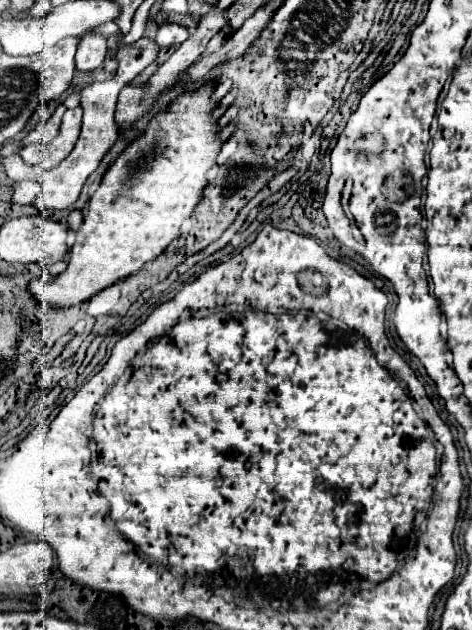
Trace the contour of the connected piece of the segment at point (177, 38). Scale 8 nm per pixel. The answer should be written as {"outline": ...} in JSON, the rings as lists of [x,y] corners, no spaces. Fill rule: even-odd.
{"outline":[[[164,22],[158,26],[158,34],[156,34],[156,42],[160,46],[176,46],[182,44],[188,38],[188,28],[174,24],[174,22]]]}

